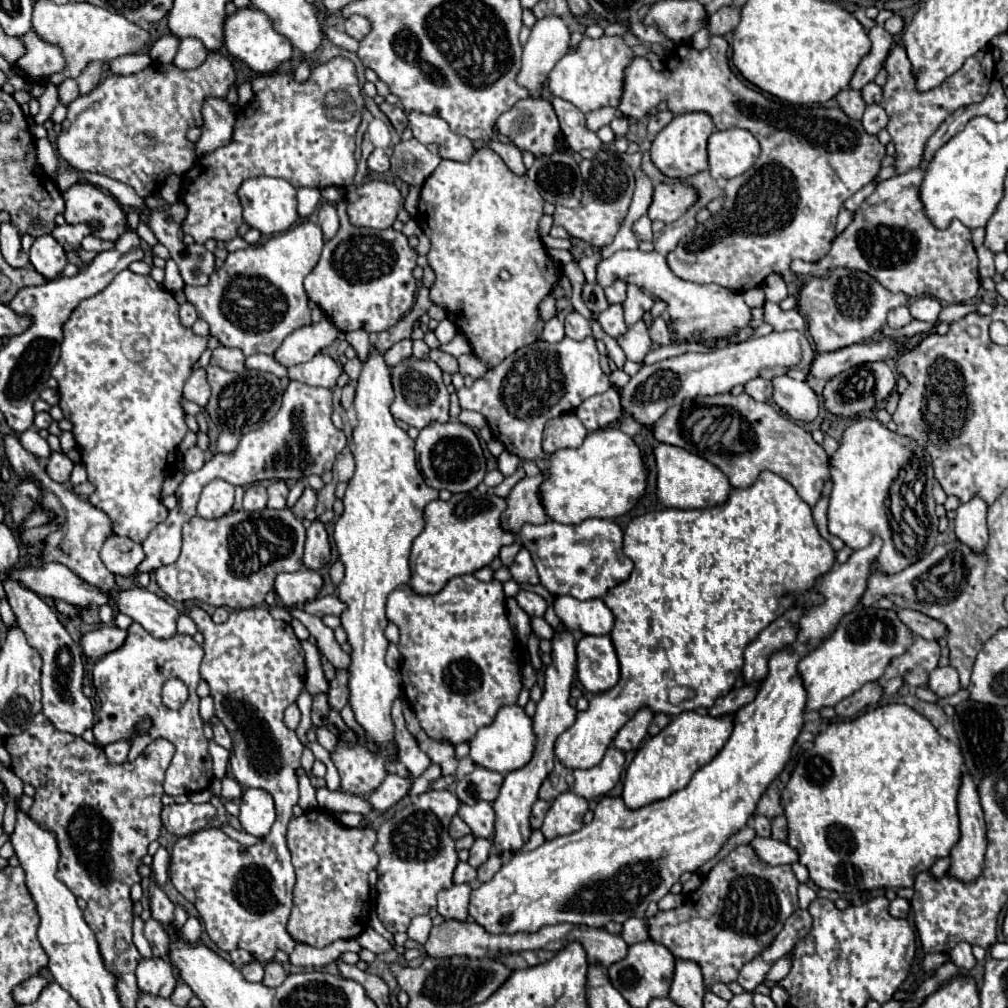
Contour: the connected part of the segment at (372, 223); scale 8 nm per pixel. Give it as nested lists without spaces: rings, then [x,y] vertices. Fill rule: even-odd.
[[[367,181],[357,187],[347,187],[347,215],[349,215],[351,225],[355,225],[355,227],[387,229],[397,219],[397,213],[401,207],[403,207],[403,197],[393,183]]]

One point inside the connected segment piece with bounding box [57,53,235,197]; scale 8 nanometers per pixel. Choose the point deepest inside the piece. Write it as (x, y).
(163, 102)

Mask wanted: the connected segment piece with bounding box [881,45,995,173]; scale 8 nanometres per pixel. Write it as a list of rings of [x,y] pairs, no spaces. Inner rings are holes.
[[[897,45],[889,53],[889,57],[885,61],[885,69],[887,69],[889,77],[887,77],[887,83],[883,85],[881,107],[889,115],[887,131],[891,135],[895,149],[897,149],[897,153],[895,153],[897,173],[905,173],[905,171],[921,165],[925,143],[937,131],[937,127],[945,121],[945,117],[949,117],[959,107],[965,107],[971,103],[981,103],[985,99],[989,83],[995,73],[995,61],[993,61],[991,49],[985,47],[985,49],[977,51],[973,57],[969,57],[965,61],[965,65],[955,75],[945,79],[945,83],[941,87],[931,89],[929,93],[917,93],[915,77],[911,73],[911,65],[909,65],[903,45]]]

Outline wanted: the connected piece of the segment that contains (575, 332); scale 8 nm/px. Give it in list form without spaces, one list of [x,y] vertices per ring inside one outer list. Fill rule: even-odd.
[[[571,311],[567,317],[565,317],[565,335],[571,337],[571,339],[585,339],[591,335],[591,325],[585,317],[581,317],[577,311]]]

